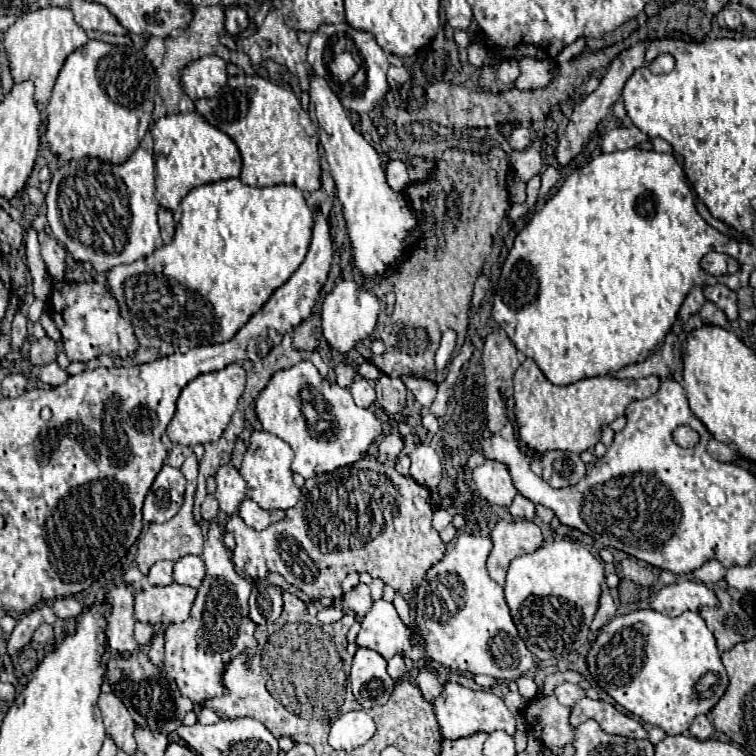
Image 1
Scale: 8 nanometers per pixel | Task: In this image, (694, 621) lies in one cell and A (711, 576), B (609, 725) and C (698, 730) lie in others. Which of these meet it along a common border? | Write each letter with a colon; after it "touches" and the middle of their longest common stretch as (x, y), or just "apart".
A: apart
B: touches (638, 718)
C: touches (694, 719)

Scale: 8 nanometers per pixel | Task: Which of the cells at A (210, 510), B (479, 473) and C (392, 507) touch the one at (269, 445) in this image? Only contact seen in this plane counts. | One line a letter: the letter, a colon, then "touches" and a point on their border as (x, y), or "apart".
A: apart
B: apart
C: touches (296, 503)

